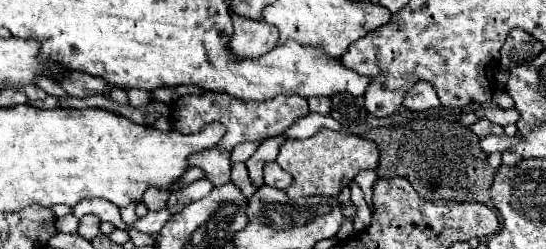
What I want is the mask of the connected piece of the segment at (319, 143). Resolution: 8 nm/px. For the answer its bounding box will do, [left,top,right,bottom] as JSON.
[277,129,379,195]

